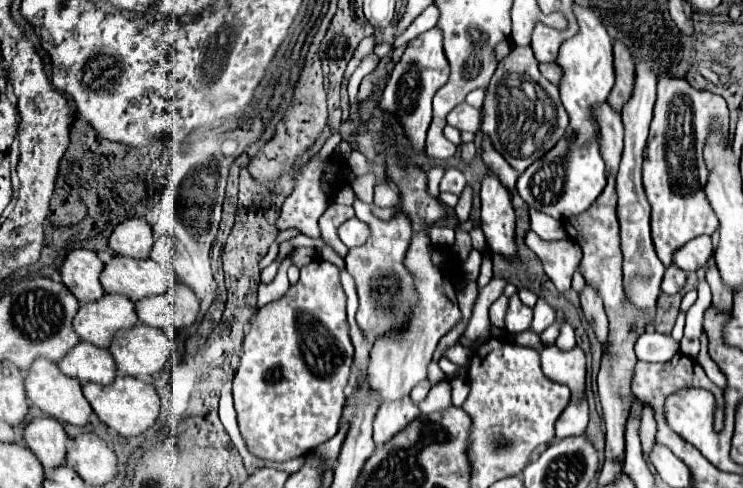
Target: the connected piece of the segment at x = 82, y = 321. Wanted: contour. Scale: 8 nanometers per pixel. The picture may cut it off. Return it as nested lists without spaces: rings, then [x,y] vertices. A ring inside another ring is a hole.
[[[105,293],[97,303],[85,303],[79,307],[73,329],[83,341],[97,347],[109,347],[111,333],[117,329],[129,329],[137,325],[135,303],[127,297]]]

